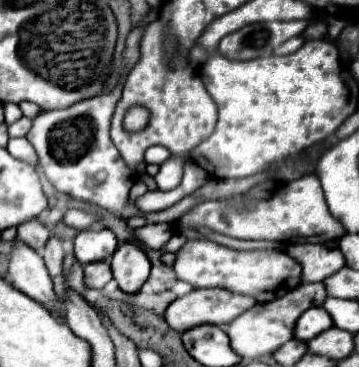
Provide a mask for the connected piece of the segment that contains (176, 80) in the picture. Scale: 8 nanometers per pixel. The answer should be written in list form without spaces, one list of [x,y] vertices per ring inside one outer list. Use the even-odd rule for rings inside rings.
[[[156,21],[150,23],[142,37],[140,61],[134,65],[128,81],[124,85],[122,101],[116,105],[116,113],[112,119],[112,141],[118,147],[126,165],[136,173],[138,165],[144,163],[144,153],[152,145],[162,145],[174,155],[186,155],[186,151],[200,145],[210,131],[216,129],[216,105],[212,97],[206,93],[202,81],[190,67],[170,69],[162,61],[162,35],[156,35]],[[130,107],[146,107],[150,111],[150,121],[142,131],[128,133],[122,127],[122,119]]]

